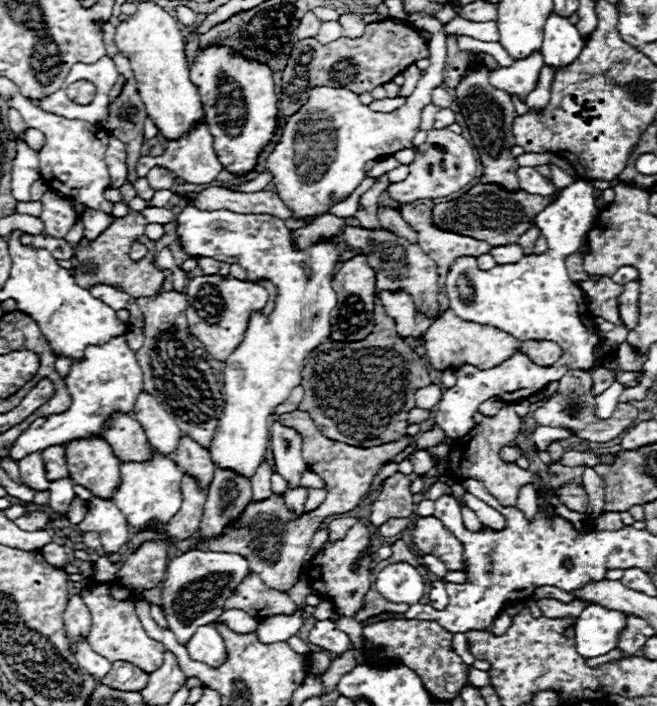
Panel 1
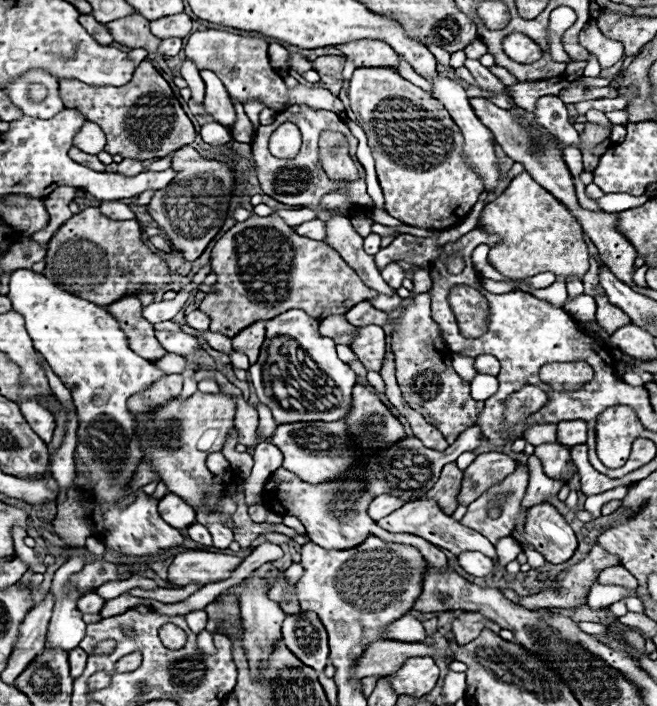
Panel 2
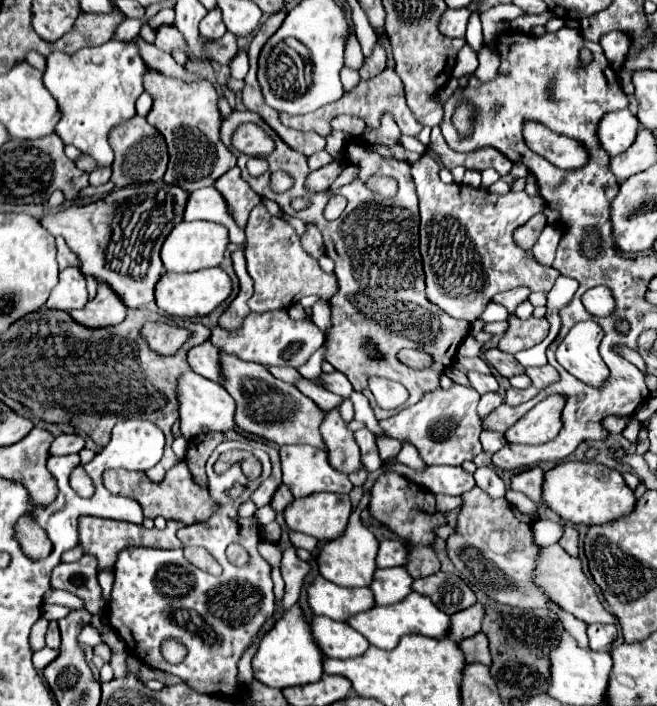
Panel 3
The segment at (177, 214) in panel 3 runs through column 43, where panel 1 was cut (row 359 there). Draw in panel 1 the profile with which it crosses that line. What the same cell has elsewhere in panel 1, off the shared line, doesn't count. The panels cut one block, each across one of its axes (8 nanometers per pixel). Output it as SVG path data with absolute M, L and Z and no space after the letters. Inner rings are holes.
M196 276L186 288L186 316L190 332L204 344L212 358L226 362L230 352L242 342L248 328L250 312L262 310L268 302L268 290L264 286L236 280L232 276Z

